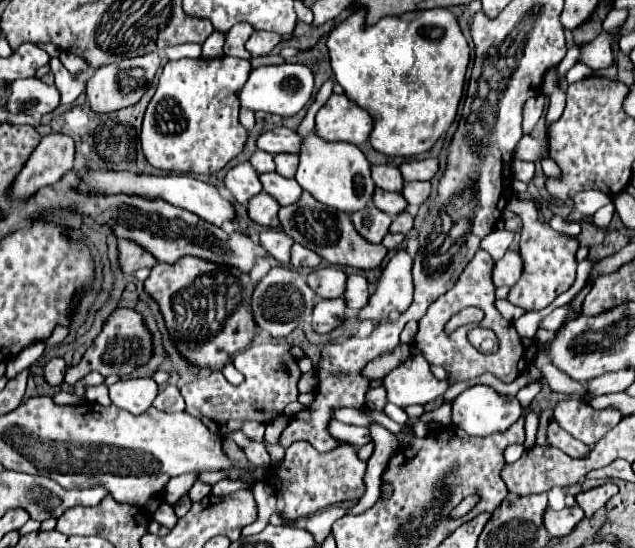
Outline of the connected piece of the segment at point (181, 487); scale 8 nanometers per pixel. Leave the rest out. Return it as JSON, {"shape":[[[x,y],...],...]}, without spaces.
{"shape":[[[188,472],[188,474],[180,474],[180,476],[174,476],[166,488],[164,488],[164,500],[174,506],[184,494],[188,494],[188,490],[192,488],[192,484],[198,480],[198,474],[200,472]]]}

